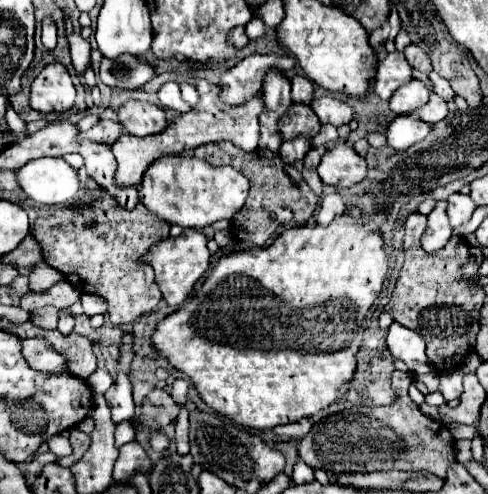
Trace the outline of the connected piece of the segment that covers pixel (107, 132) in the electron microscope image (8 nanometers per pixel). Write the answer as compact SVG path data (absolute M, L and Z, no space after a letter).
M101 119L95 127L80 132L78 137L80 139L95 141L95 143L105 143L105 145L111 147L119 139L119 135L121 135L121 127L119 125L113 125L113 121Z

